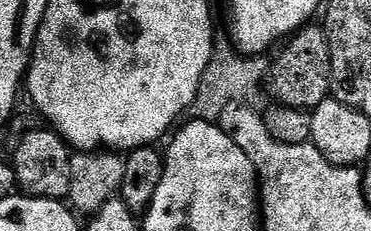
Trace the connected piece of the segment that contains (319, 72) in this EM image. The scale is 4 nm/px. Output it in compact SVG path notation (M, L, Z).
M308 23L292 33L278 50L279 58L270 62L266 84L270 96L272 93L278 104L314 111L320 103L328 100L331 91L331 43L326 28L315 24Z

